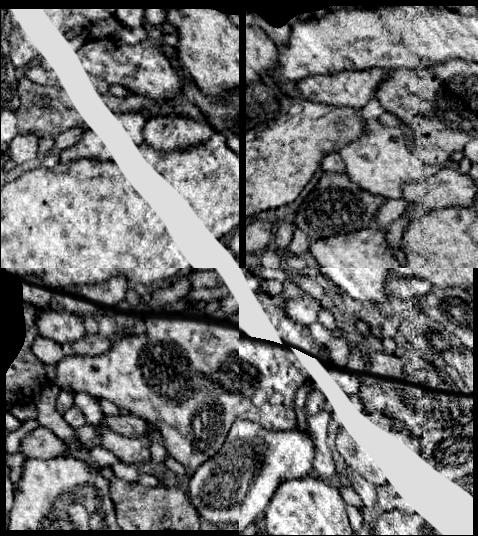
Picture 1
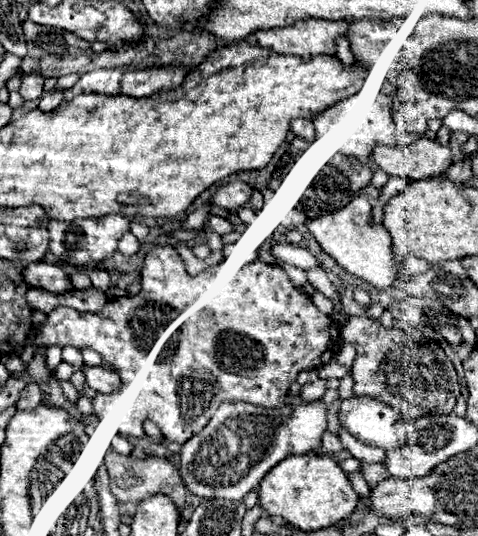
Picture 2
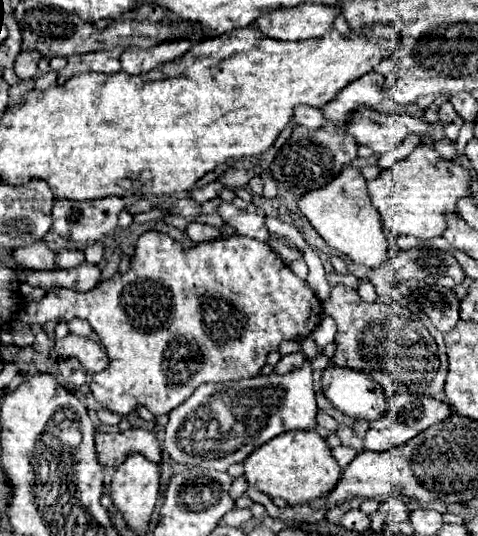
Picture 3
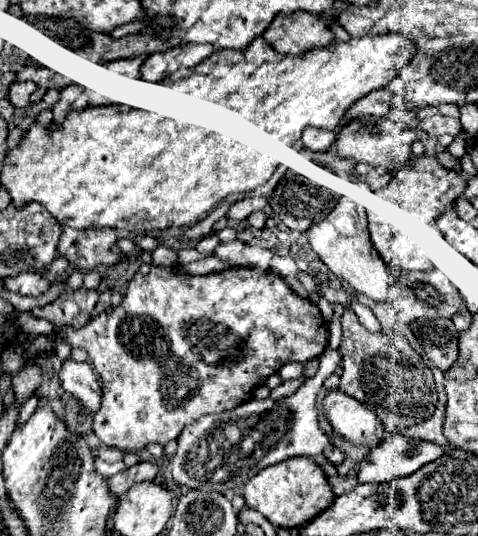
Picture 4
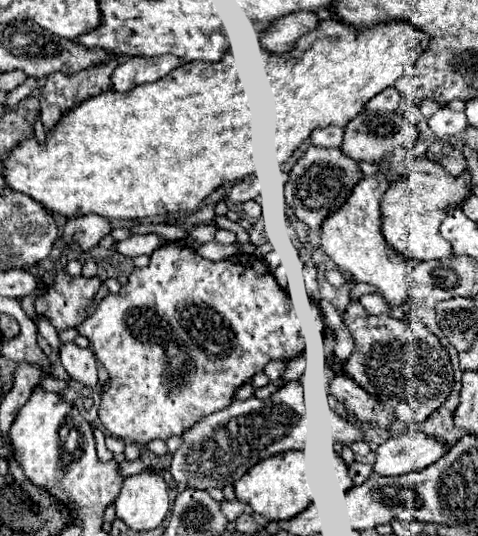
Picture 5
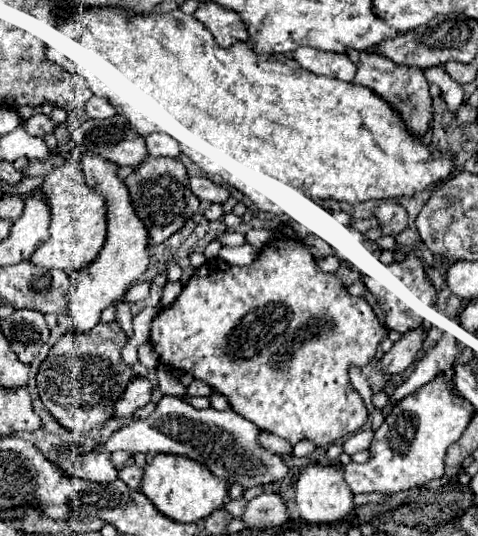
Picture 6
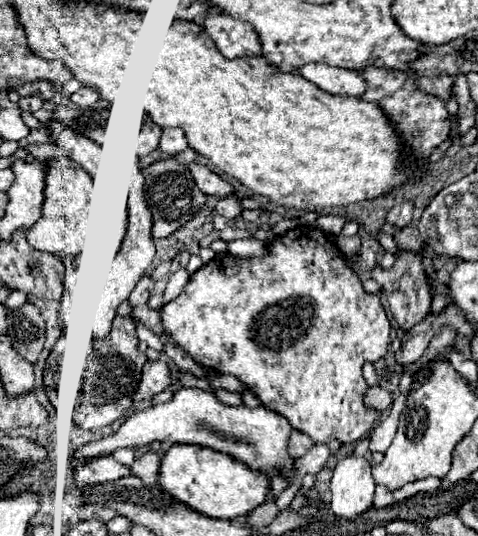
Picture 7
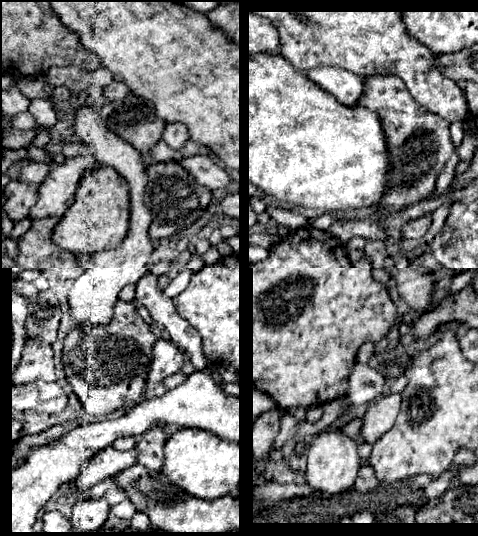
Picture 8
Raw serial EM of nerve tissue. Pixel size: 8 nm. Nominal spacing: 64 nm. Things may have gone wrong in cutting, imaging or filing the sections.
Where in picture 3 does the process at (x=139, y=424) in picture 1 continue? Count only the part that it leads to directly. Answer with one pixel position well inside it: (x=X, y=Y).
(x=94, y=359)

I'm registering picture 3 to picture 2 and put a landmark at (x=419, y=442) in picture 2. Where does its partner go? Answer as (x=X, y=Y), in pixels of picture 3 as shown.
(x=400, y=415)

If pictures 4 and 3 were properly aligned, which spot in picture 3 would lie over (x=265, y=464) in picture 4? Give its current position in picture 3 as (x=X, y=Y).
(x=264, y=437)

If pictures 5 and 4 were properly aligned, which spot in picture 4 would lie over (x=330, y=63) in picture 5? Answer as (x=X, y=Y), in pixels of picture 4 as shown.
(x=315, y=61)

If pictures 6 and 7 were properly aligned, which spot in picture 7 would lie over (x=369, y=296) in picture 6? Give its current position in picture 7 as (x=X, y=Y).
(x=379, y=293)

